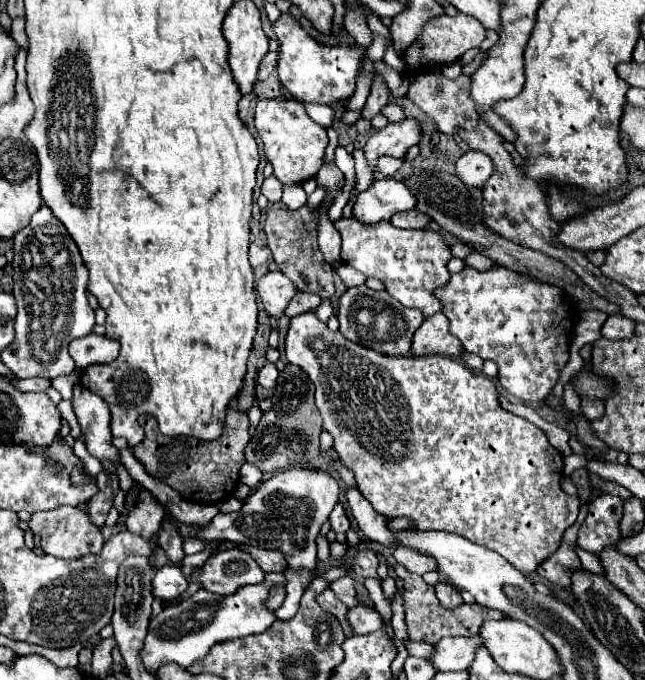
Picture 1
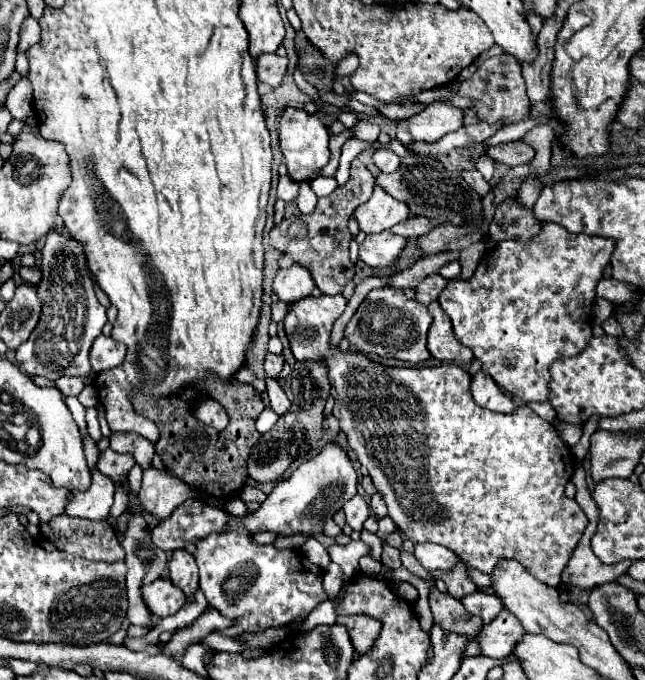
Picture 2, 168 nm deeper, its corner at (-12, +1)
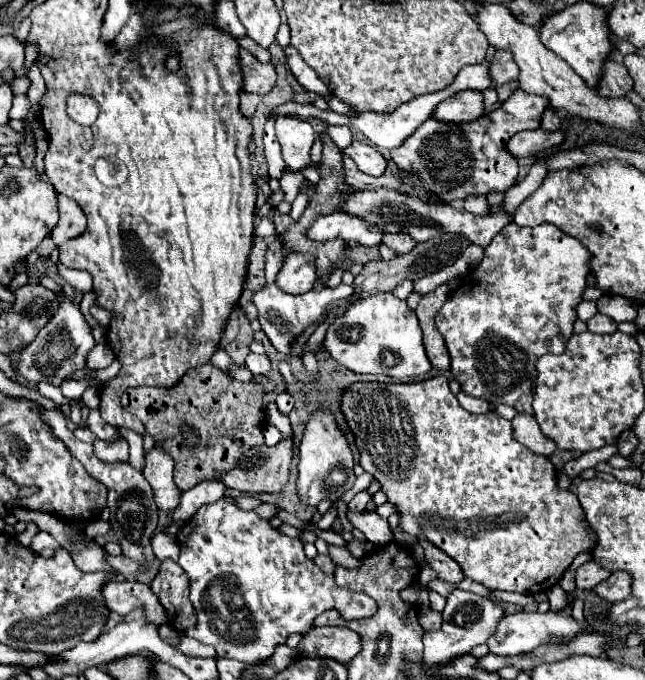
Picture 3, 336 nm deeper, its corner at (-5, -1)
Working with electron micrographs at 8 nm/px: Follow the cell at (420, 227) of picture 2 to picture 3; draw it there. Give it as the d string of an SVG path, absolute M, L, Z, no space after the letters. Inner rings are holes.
M405 232L385 234L385 236L383 236L383 244L391 246L397 254L405 254L405 252L409 252L413 246L417 246L417 242L415 242L411 236L405 236Z

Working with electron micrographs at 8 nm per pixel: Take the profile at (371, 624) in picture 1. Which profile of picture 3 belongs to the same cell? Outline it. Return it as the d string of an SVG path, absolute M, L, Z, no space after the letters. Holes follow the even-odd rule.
M313 626L301 640L299 652L303 656L327 656L335 658L341 664L347 664L361 650L361 636L349 628L337 626Z

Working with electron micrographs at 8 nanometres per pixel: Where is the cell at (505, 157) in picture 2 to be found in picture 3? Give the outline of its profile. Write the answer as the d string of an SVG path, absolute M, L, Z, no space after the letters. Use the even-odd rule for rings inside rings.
M541 128L537 130L527 130L527 132L517 132L515 136L509 138L509 144L505 146L507 152L515 158L525 158L525 156L537 156L553 146L559 146L563 140L563 132L545 132Z

